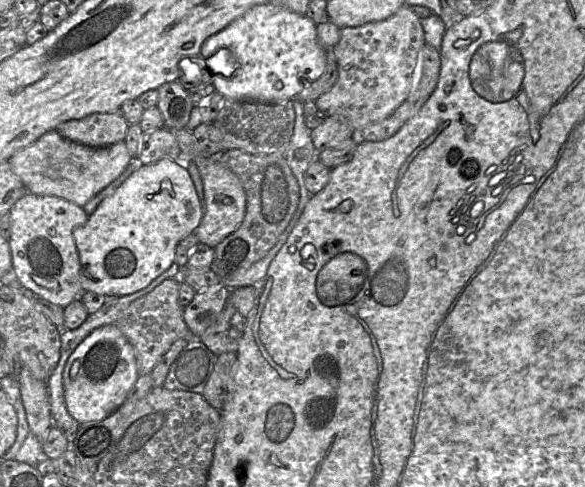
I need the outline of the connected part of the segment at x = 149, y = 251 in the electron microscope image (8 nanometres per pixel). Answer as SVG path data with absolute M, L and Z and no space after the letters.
M161 159L152 164L140 165L111 195L107 196L88 217L86 223L73 230L73 238L80 258L80 284L84 292L94 292L107 297L125 296L146 288L155 278L165 272L174 262L178 243L195 232L203 217L203 207L183 161Z

